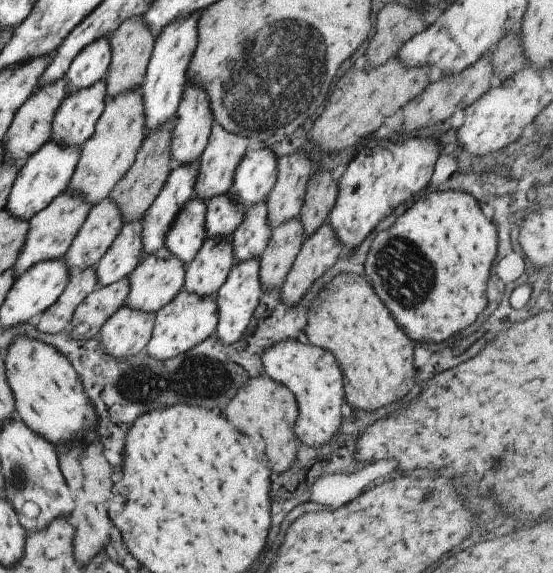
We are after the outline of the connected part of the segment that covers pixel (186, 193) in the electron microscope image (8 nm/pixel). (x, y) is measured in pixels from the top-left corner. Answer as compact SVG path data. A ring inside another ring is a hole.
M199 160L173 166L158 195L141 217L141 242L145 255L164 244L166 232L182 204L193 198Z

